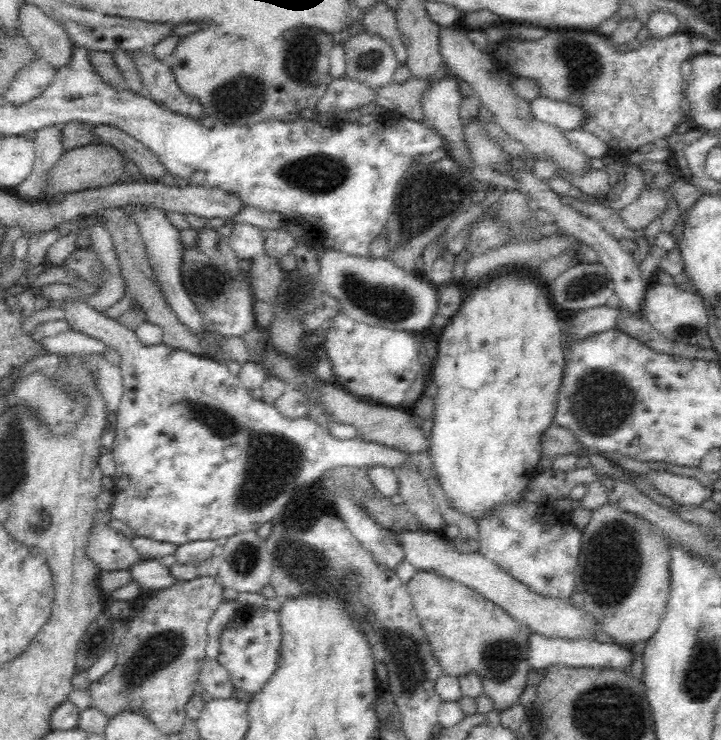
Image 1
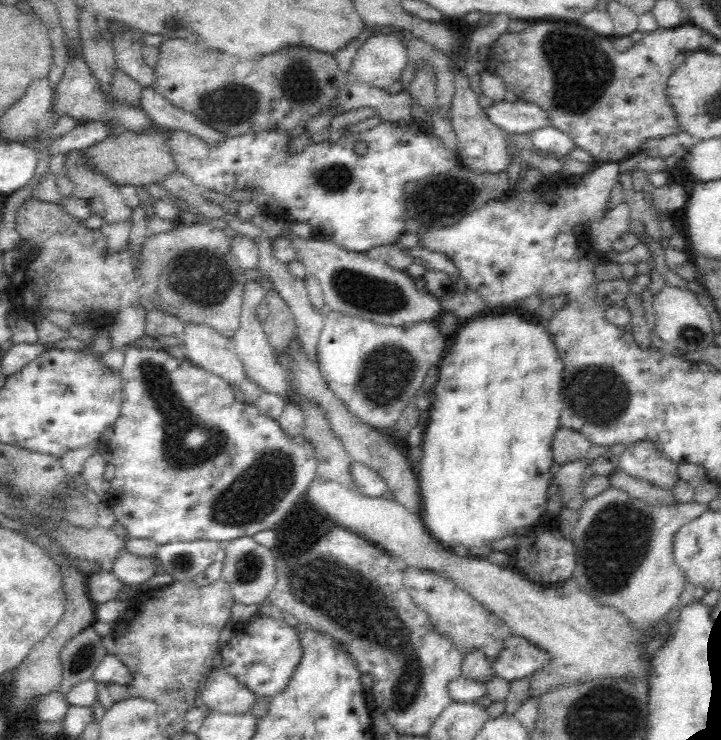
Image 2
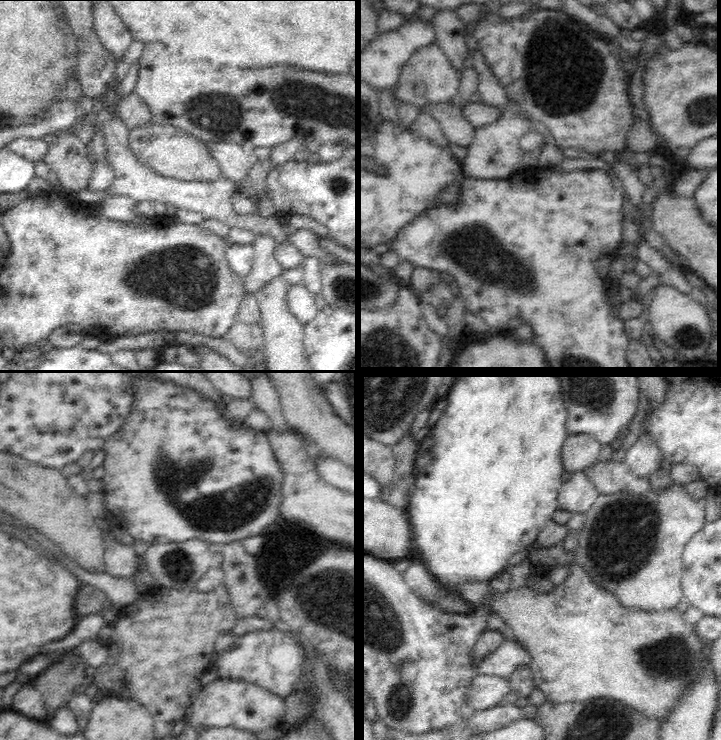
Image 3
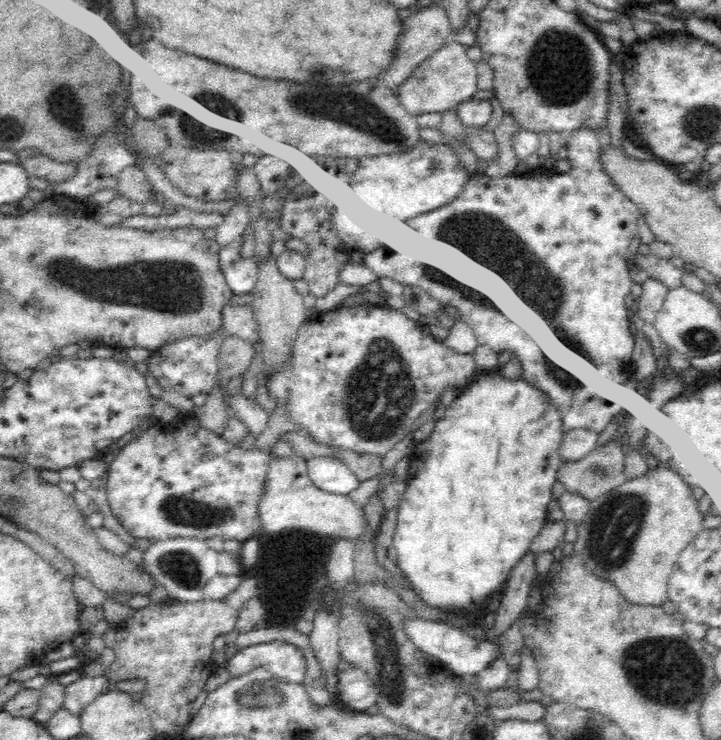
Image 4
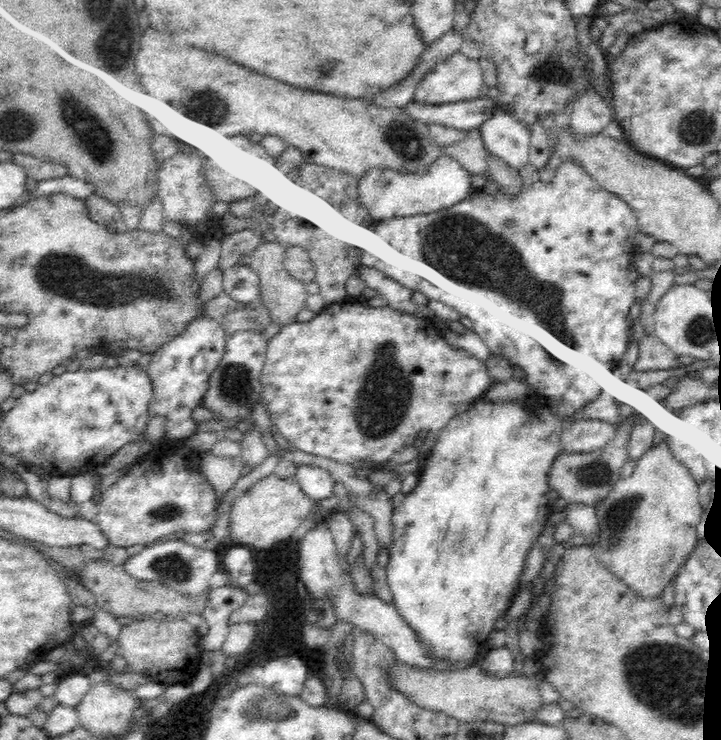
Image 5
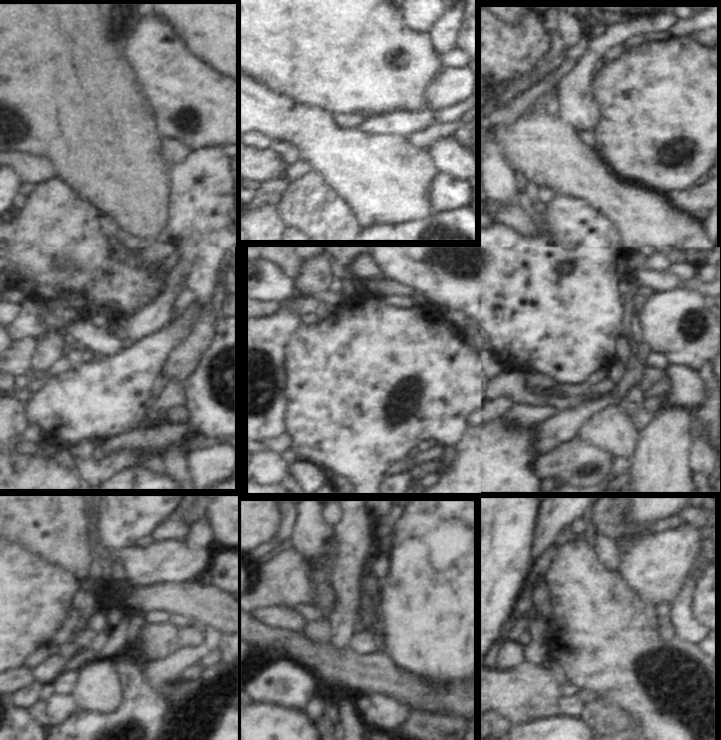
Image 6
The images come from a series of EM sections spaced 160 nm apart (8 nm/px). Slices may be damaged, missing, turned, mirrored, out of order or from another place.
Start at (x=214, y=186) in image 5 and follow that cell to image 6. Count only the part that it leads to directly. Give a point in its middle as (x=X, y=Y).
(x=252, y=163)

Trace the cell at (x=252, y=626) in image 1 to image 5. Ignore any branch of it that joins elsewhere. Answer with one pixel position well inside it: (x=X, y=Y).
(x=287, y=675)

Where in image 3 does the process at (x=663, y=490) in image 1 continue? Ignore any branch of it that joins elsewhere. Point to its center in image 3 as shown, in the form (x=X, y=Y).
(x=643, y=458)

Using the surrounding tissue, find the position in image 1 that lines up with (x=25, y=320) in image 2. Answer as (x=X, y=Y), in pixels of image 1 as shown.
(x=25, y=320)

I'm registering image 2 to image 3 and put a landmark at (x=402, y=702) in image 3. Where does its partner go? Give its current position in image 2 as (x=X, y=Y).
(x=399, y=696)

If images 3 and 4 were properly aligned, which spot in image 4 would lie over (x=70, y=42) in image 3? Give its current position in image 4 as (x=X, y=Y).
(x=70, y=50)

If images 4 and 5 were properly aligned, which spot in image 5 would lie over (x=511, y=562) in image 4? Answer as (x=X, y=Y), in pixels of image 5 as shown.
(x=510, y=564)

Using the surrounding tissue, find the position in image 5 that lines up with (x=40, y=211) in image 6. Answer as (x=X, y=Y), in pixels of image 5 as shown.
(x=41, y=214)

